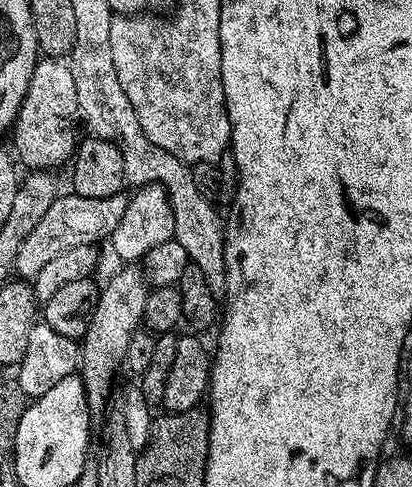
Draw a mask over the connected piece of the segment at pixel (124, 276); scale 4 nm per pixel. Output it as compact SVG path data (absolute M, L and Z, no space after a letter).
M125 265L122 271L117 271L109 280L106 281L105 287L100 288L97 296L97 304L93 310L93 315L89 318L89 328L85 334L83 342L80 344L79 374L89 402L90 412L97 413L105 407L105 398L109 395L109 390L113 387L113 378L117 375L117 366L122 366L127 345L131 337L138 331L143 323L143 305L147 305L147 297L151 290L147 282L147 276L140 266Z

